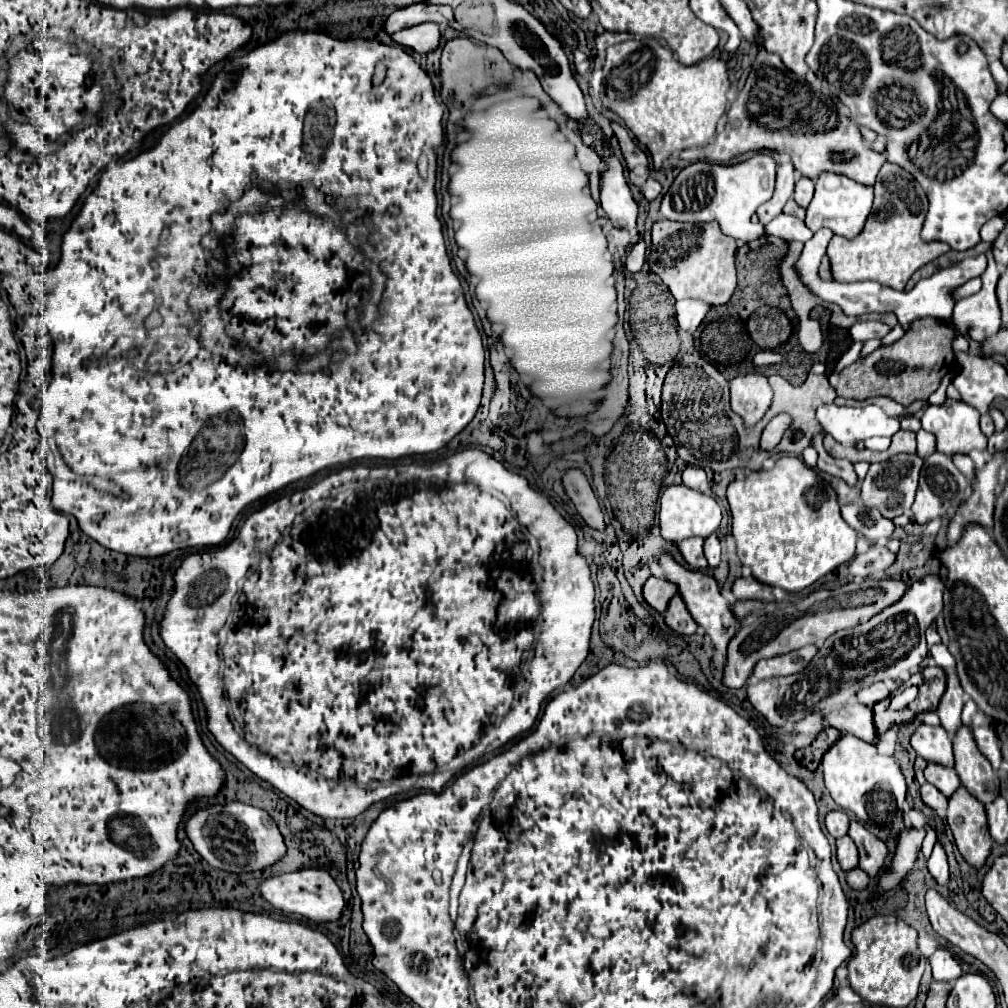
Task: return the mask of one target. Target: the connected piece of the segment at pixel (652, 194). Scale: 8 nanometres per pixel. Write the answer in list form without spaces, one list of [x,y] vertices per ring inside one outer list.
[[[649,177],[647,182],[645,182],[645,186],[643,186],[643,196],[645,196],[649,202],[653,202],[653,200],[659,196],[659,192],[661,192],[661,184]]]

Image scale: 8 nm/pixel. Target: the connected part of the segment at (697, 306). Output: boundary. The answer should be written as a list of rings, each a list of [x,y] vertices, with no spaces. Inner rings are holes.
[[[679,300],[677,302],[677,324],[685,332],[695,332],[711,306],[699,300]]]

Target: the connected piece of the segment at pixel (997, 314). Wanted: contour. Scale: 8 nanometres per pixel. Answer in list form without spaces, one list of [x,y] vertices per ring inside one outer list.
[[[993,246],[985,252],[987,254],[987,270],[981,274],[983,288],[969,296],[955,302],[953,322],[957,324],[963,336],[971,336],[975,342],[983,342],[983,336],[995,334],[1001,326],[1001,310],[995,294],[995,286],[999,282],[999,268],[993,258]]]

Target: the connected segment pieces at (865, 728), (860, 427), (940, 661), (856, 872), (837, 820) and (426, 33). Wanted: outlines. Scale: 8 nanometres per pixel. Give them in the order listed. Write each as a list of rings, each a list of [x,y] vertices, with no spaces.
[[[849,702],[841,706],[839,710],[833,710],[825,714],[827,726],[833,726],[841,732],[849,732],[865,742],[877,742],[879,736],[875,734],[875,724],[873,724],[873,712],[865,704],[859,702]]]
[[[821,404],[815,416],[821,428],[843,446],[853,446],[857,440],[871,436],[893,436],[899,430],[899,420],[887,416],[879,406],[853,408]]]
[[[939,644],[939,646],[933,646],[929,652],[931,652],[931,656],[933,656],[933,660],[935,660],[935,664],[939,668],[943,668],[945,672],[953,672],[955,670],[955,658],[947,650],[947,646]]]
[[[853,868],[851,872],[847,872],[847,884],[853,890],[865,890],[869,886],[869,876],[861,868]]]
[[[835,810],[835,812],[829,812],[827,818],[825,818],[825,826],[827,826],[827,832],[833,836],[833,838],[843,838],[847,834],[847,826],[849,826],[849,816],[841,810]]]
[[[427,22],[427,24],[417,24],[405,30],[399,30],[393,34],[393,40],[399,46],[411,48],[415,52],[433,52],[439,46],[441,40],[441,30],[437,24]]]

